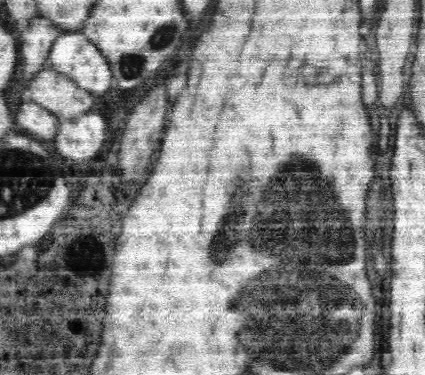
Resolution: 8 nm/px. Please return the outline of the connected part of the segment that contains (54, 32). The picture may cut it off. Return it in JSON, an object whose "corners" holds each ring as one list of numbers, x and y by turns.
{"corners":[[42,16,30,20,28,28,20,34,20,64,24,72,33,76,42,70,44,62,49,58,49,49,60,36,60,30,52,22]]}

